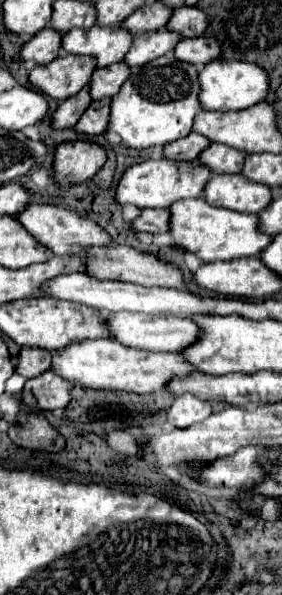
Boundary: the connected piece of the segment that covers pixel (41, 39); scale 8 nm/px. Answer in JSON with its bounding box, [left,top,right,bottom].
[20,26,62,64]

